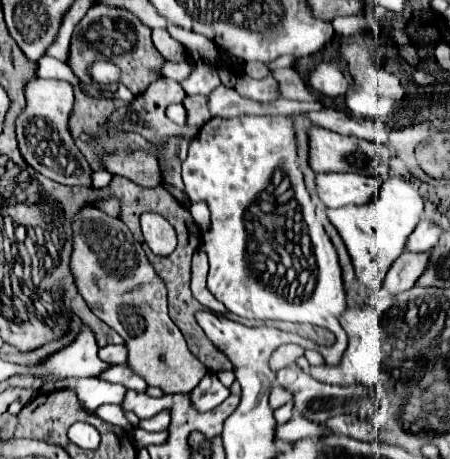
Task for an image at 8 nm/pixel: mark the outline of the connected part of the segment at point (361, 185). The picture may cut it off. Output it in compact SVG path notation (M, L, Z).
M317 174L317 192L327 208L347 204L365 206L379 192L379 176L363 174Z

